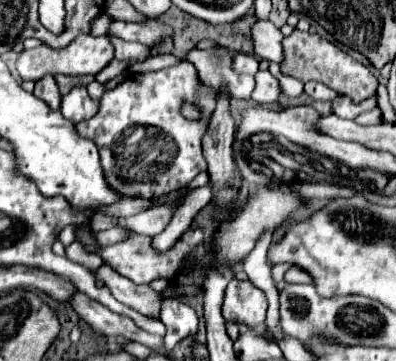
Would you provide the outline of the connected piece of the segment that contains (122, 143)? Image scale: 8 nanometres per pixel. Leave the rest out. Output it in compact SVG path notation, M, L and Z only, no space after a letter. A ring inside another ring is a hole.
M190 61L152 71L152 73L132 73L118 87L104 93L100 109L92 119L80 121L76 131L92 139L100 151L100 163L110 191L120 197L160 197L174 189L186 187L200 171L206 169L206 159L202 153L202 137L208 131L208 123L213 114L218 93L200 82L198 69ZM191 102L200 106L200 119L186 119L182 115L182 103Z

